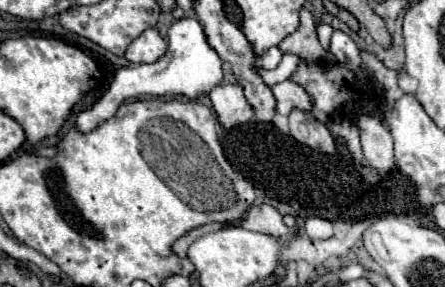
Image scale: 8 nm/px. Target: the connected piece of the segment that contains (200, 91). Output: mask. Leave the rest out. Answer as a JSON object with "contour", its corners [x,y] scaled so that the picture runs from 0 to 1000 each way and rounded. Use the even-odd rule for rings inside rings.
{"contour":[[[411,59],[380,94],[375,178],[348,220],[321,220],[321,226],[299,226],[294,240],[285,240],[285,233],[267,240],[249,303],[240,310],[240,324],[209,373],[200,373],[196,387],[182,387],[173,401],[169,443],[187,449],[187,463],[213,449],[213,436],[222,436],[222,422],[236,422],[240,408],[258,401],[272,352],[281,352],[285,338],[303,338],[303,331],[357,331],[357,338],[416,331],[425,345],[461,338],[474,310],[483,310],[488,296],[501,289],[497,226],[501,226],[501,213],[492,206],[483,171],[470,157],[452,80],[438,59]]]}

